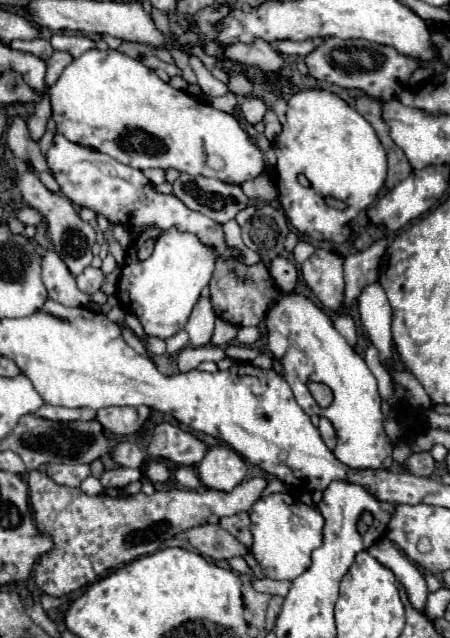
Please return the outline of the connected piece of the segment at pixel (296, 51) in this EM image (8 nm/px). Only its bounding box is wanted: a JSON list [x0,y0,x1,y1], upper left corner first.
[270,37,320,57]

